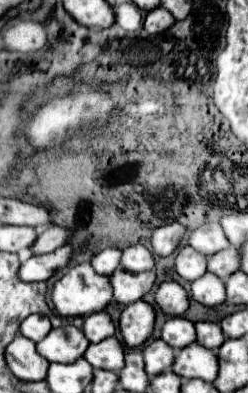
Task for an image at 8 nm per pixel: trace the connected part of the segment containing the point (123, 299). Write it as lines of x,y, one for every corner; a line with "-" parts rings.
116,269
114,275
110,277
112,287
114,287
114,299
118,303
134,303
142,299
156,281
156,271
144,271
144,273
130,273
124,269

